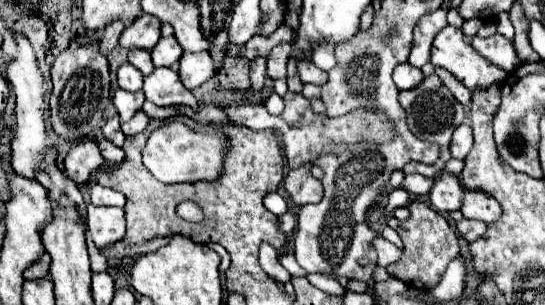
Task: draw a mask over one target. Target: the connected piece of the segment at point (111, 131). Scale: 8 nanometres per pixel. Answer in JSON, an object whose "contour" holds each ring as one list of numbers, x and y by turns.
{"contour":[[118,117,110,119,110,121,102,127,102,133,104,133,104,137,106,137,108,141,112,141,112,143,118,145,118,147,122,147,122,143,124,143,124,133,122,133,122,129,120,129]]}

